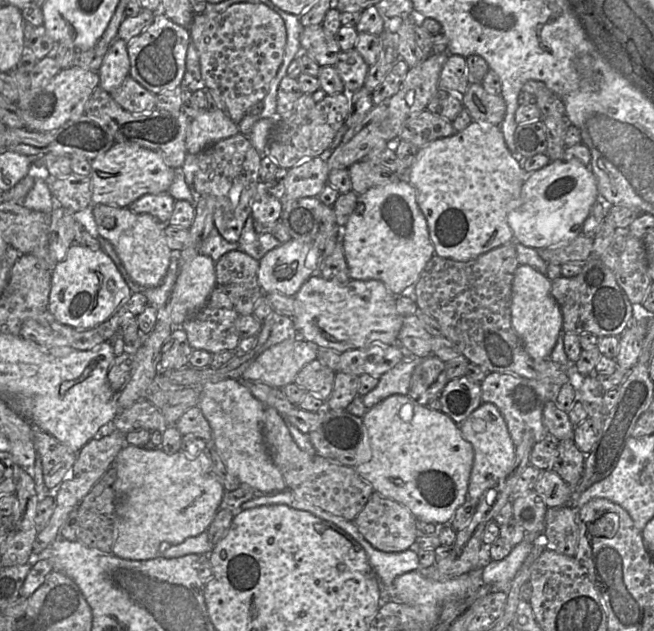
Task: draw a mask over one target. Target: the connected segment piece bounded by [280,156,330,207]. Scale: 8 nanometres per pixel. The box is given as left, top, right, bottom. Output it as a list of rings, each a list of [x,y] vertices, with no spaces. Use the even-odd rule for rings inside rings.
[[[320,156],[307,159],[288,169],[286,190],[280,199],[284,207],[298,198],[317,197],[328,183],[329,168]]]

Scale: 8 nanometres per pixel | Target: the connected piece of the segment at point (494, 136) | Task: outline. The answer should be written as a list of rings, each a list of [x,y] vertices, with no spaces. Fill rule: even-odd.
[[[472,121],[464,130],[420,148],[405,178],[416,191],[417,204],[426,218],[434,254],[466,262],[513,241],[507,222],[509,203],[519,197],[527,176],[529,174],[521,167],[521,159],[514,158],[508,150],[500,126]]]

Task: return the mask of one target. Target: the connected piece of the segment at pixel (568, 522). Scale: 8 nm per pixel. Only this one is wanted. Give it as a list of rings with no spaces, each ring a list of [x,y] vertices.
[[[568,504],[548,508],[542,534],[547,549],[574,557],[578,542],[575,508]]]

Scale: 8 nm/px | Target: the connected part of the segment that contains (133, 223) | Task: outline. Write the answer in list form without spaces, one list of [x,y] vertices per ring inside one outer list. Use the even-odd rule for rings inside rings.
[[[107,204],[94,205],[92,214],[99,234],[112,243],[131,279],[147,287],[161,284],[167,274],[172,252],[164,234],[167,223],[161,223],[148,213],[135,213],[128,207],[112,207]]]

